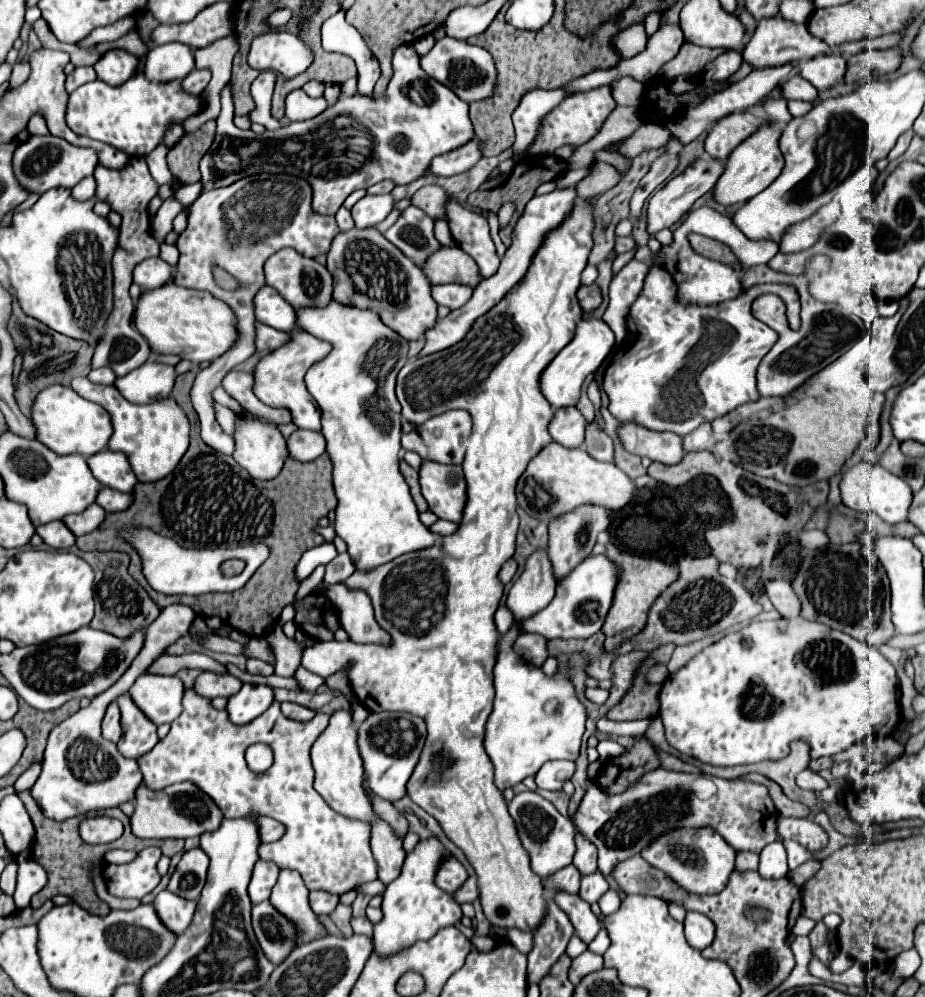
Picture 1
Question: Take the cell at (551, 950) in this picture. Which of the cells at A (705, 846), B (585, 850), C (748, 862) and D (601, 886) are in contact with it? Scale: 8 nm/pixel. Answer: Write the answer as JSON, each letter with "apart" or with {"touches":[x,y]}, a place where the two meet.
{"A":"apart","B":"apart","C":"apart","D":"apart"}

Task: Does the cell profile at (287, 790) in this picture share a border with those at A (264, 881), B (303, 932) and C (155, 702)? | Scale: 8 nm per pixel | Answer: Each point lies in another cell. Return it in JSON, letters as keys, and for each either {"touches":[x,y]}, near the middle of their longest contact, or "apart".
{"A":{"touches":[271,861]},"B":{"touches":[300,876]},"C":{"touches":[182,707]}}

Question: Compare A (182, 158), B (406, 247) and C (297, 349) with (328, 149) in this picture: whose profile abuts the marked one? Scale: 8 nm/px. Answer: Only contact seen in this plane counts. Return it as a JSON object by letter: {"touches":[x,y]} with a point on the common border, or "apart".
{"A":{"touches":[199,165]},"B":"apart","C":"apart"}

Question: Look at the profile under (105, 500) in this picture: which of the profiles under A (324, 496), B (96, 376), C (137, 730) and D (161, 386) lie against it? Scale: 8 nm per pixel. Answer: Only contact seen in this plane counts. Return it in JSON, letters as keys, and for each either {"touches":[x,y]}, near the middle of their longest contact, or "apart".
{"A":{"touches":[123,509]},"B":"apart","C":"apart","D":"apart"}

